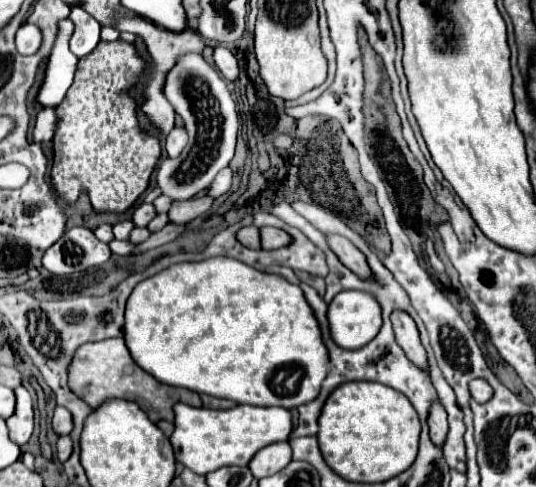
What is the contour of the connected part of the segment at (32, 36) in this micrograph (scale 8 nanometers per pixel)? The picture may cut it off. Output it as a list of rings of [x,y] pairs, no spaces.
[[[24,22],[16,32],[16,48],[20,54],[34,54],[40,48],[40,42],[42,42],[40,30],[30,22]]]

